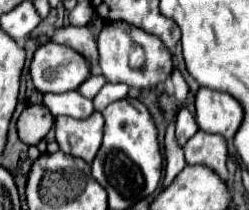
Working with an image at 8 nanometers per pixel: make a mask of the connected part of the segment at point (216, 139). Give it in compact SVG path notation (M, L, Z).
M200 130L186 142L184 156L188 164L206 164L214 168L222 176L222 180L228 182L228 170L226 170L228 146L222 136Z

